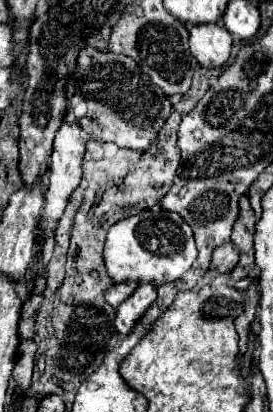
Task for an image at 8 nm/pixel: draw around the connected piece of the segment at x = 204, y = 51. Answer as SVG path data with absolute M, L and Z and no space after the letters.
M200 24L190 28L190 52L202 68L222 68L230 60L232 36L220 24Z

